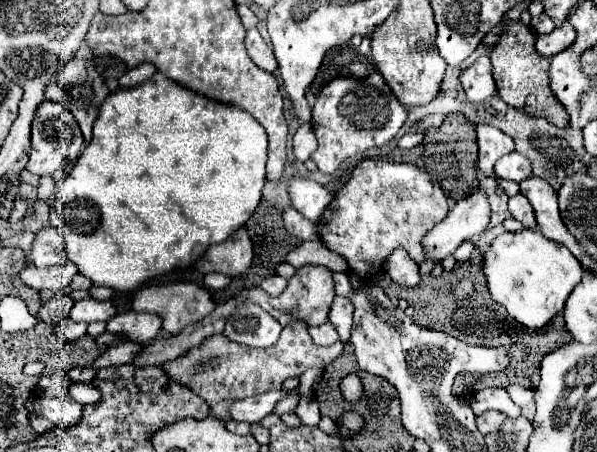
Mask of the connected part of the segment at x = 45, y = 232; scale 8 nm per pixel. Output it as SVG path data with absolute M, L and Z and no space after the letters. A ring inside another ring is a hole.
M45 227L39 233L35 233L31 253L29 253L29 263L35 267L51 267L57 263L67 263L67 251L63 237L57 233L53 227Z

